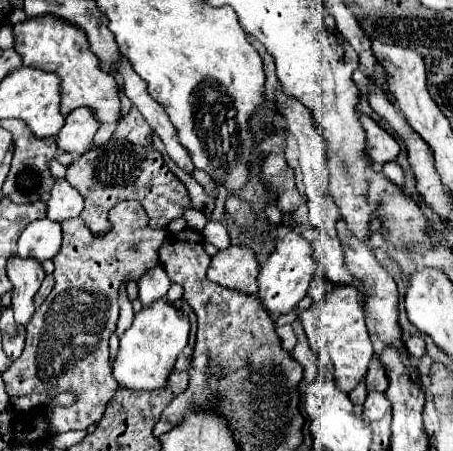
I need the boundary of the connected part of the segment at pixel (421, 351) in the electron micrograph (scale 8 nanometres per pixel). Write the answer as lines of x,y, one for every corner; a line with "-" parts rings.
409,337
409,339
405,341
405,347
407,347
407,351
409,351
409,355
411,355
413,359
419,359
419,357
425,355
425,341
419,339
419,337

